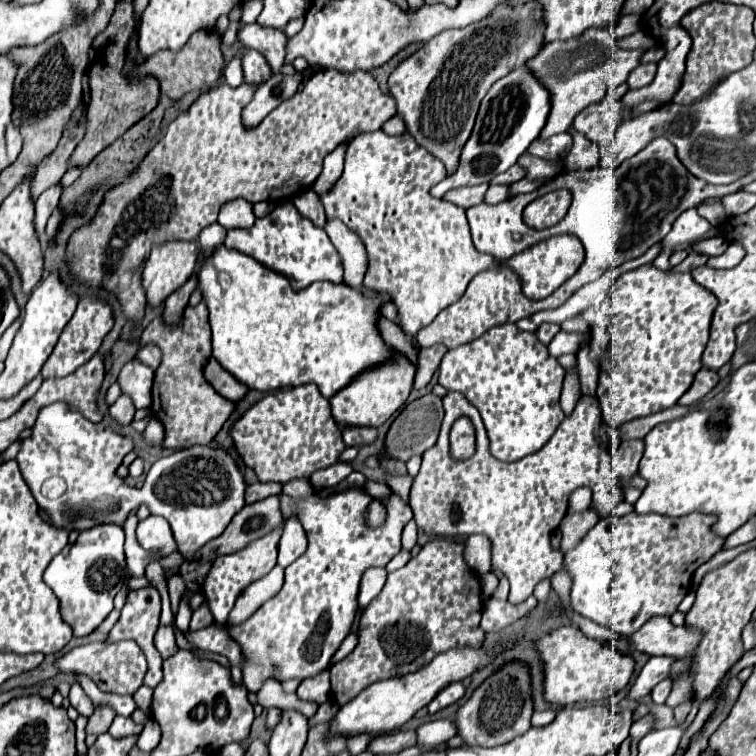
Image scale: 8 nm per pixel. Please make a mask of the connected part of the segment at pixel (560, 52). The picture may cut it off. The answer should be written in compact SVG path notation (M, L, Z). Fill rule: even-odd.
M592 28L590 32L584 32L584 36L578 40L544 44L540 52L526 62L526 68L550 92L550 114L544 130L540 132L540 140L566 132L580 110L602 100L610 84L612 88L616 88L618 84L626 82L628 74L640 64L640 56L642 56L642 50L618 48L610 32L604 28ZM578 46L588 46L588 54L580 54Z

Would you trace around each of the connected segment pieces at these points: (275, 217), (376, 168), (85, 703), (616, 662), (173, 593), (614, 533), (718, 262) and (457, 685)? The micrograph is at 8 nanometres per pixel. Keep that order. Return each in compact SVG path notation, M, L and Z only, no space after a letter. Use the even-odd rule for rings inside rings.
M292 202L276 206L268 216L256 218L252 228L232 228L224 240L228 248L252 256L260 264L272 268L278 274L294 278L294 288L302 290L318 280L342 282L342 262L322 228L316 228L308 218L304 218Z
M382 130L358 134L346 152L344 172L334 186L320 194L320 202L326 208L326 218L342 220L366 246L368 270L364 274L364 286L390 294L398 308L398 326L404 334L414 336L420 328L428 326L440 310L458 302L468 282L482 270L494 268L496 258L480 254L470 236L466 210L430 196L430 188L446 178L444 164L434 158L426 148L404 132L400 136L389 136Z
M74 682L74 684L70 686L68 700L70 700L70 704L72 704L80 714L84 714L84 716L90 716L90 714L94 712L94 706L90 704L90 698L86 696L86 692L82 690L82 686L80 686L78 682Z
M562 626L552 634L544 636L536 642L540 650L540 658L544 660L546 672L546 688L544 698L554 704L572 704L572 702L594 702L602 698L610 698L628 686L634 674L634 658L628 654L620 654L616 648L604 644L602 640L594 640L584 636L574 626Z
M175 574L168 581L168 592L171 602L171 610L173 615L176 615L179 608L183 593L186 591L186 586L180 574Z
M630 512L622 518L602 518L582 538L582 542L564 556L564 566L574 578L570 592L570 608L596 624L608 626L620 636L630 636L652 616L672 616L678 610L678 604L688 594L696 568L710 560L724 544L724 540L718 540L718 536L710 532L712 522L714 520L710 520L710 516L702 516L698 512L682 518L668 518L660 514L642 516L636 512Z
M732 242L732 244L728 246L728 250L726 250L722 256L710 258L708 264L710 264L712 268L732 268L732 266L736 266L742 258L744 258L744 250L742 250L742 246L736 244L736 242Z
M450 682L448 686L444 686L436 696L434 700L428 704L428 712L434 714L438 712L440 708L448 706L448 704L454 704L456 700L460 700L464 696L464 684L462 682Z

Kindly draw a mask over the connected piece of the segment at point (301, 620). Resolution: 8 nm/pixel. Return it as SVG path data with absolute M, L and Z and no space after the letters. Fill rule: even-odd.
M350 488L326 500L310 496L292 502L284 494L280 498L284 516L290 516L292 512L298 514L308 536L308 548L286 568L282 590L264 602L246 622L230 626L230 636L240 642L246 656L242 674L250 692L256 692L260 684L274 674L278 674L278 680L304 680L318 676L330 666L332 656L352 630L362 574L374 566L384 568L402 550L400 534L412 520L410 506L406 506L398 494L392 494L384 502L388 520L382 528L366 526L364 512L372 496L362 488Z

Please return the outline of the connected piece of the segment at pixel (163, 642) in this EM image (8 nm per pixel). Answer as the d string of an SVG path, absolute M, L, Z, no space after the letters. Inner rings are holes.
M160 626L154 636L154 645L163 659L173 655L178 646L171 626Z

